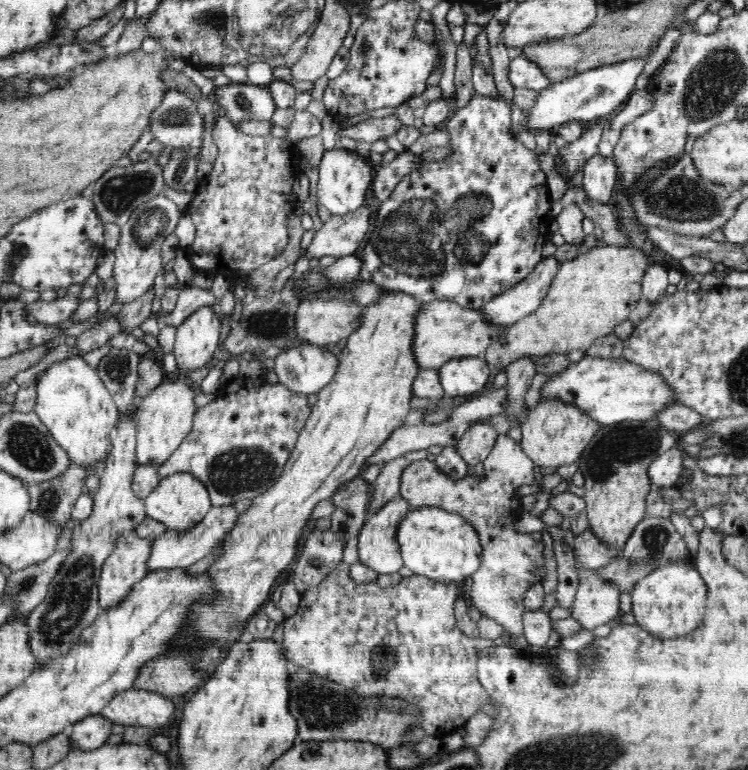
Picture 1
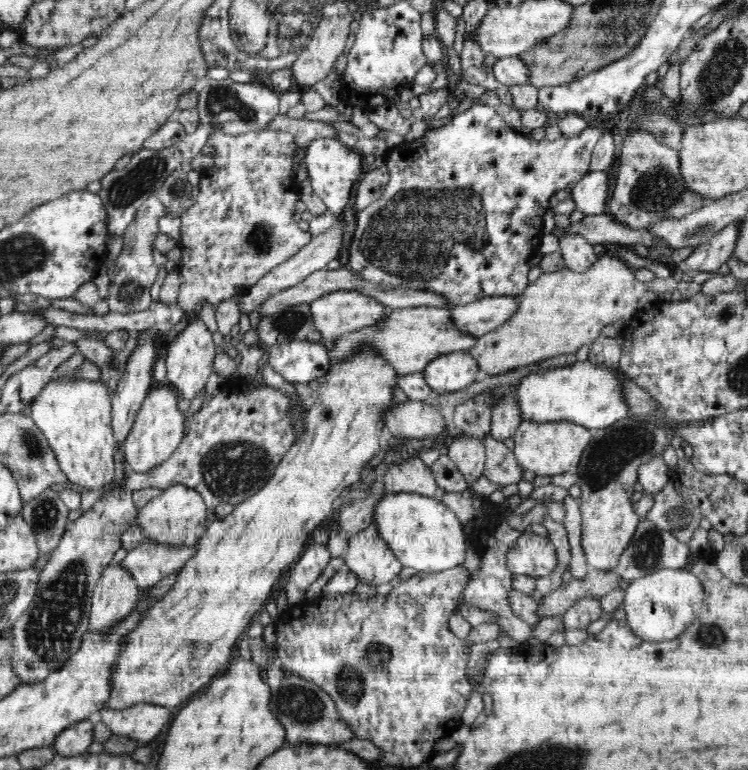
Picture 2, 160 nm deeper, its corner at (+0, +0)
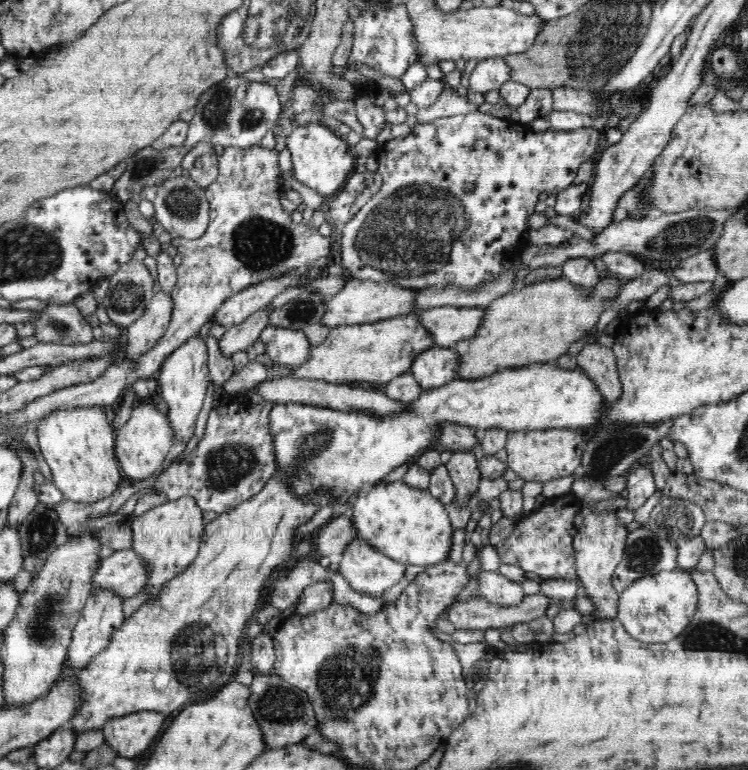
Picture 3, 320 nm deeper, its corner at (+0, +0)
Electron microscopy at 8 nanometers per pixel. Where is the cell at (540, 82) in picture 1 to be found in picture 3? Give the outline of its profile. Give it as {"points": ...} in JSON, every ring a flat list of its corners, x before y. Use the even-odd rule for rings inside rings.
{"points":[[503,57,478,61,474,70,469,73,469,89,480,93,499,90,502,84,510,81,509,66]]}

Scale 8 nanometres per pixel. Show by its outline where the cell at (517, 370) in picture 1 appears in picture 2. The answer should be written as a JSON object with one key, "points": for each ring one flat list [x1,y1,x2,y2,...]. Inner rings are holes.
{"points":[[508,388,500,396,500,402,493,409,490,435,496,440,502,441,514,436,515,430,523,422,522,413,520,413,519,406,517,406,515,390]]}

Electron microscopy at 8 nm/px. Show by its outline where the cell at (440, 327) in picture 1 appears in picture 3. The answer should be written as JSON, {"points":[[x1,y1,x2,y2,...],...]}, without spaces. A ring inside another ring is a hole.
{"points":[[415,311,376,323,350,324,330,329,324,342,318,346,312,345,310,360,302,366,290,369,291,377,341,385,350,382,368,382,376,386,388,384,393,378,410,372,418,354,422,354,430,346,436,346,429,330,420,323,418,313,419,311]]}

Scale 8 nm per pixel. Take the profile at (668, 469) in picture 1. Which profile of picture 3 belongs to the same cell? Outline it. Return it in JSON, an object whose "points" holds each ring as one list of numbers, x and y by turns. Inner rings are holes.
{"points":[[638,464,628,474,626,506,634,512,638,510,656,490,652,472,647,465]]}

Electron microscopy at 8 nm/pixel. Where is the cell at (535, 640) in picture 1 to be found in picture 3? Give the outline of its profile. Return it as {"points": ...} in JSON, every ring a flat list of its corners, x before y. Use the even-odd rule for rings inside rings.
{"points":[[498,570,480,571,477,582,479,596,502,607,511,607,524,600,521,583,506,578]]}

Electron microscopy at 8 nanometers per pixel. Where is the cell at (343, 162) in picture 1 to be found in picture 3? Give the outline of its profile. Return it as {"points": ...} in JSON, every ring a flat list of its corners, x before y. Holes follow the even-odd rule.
{"points":[[320,121,296,125,290,136,284,138,282,146,288,148,292,161,291,176,293,181,301,182,323,200,333,197,346,179,354,172,356,155,348,146,344,137,334,134]]}

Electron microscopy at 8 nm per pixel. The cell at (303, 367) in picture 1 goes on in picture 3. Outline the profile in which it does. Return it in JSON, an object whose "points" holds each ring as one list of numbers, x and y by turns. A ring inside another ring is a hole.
{"points":[[267,325,259,340,264,343,266,354,276,365,293,369,310,360,312,345,302,330]]}

